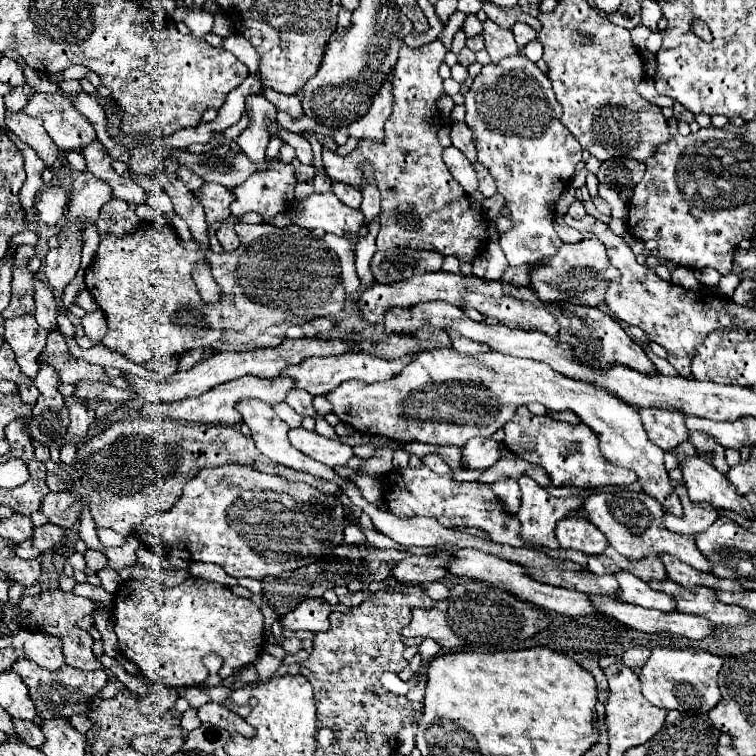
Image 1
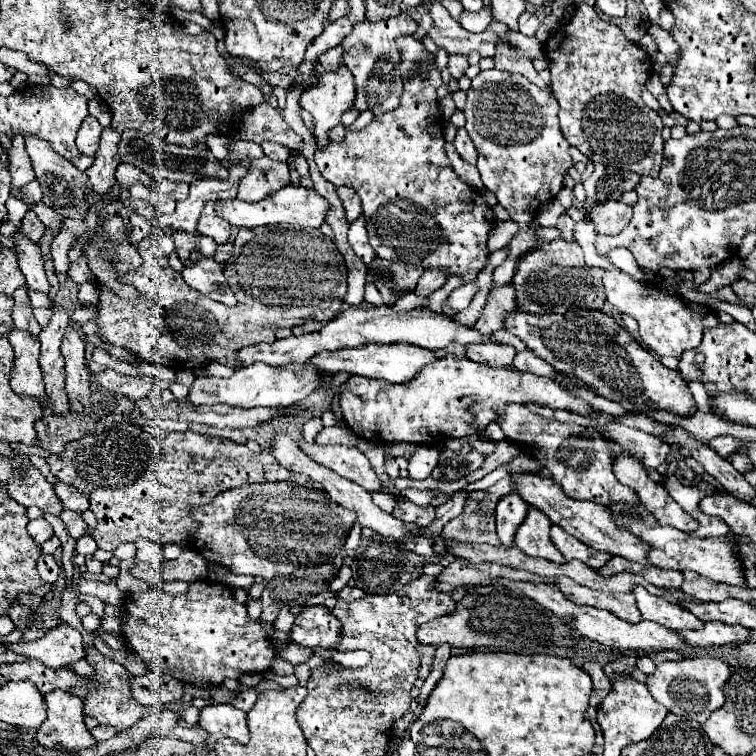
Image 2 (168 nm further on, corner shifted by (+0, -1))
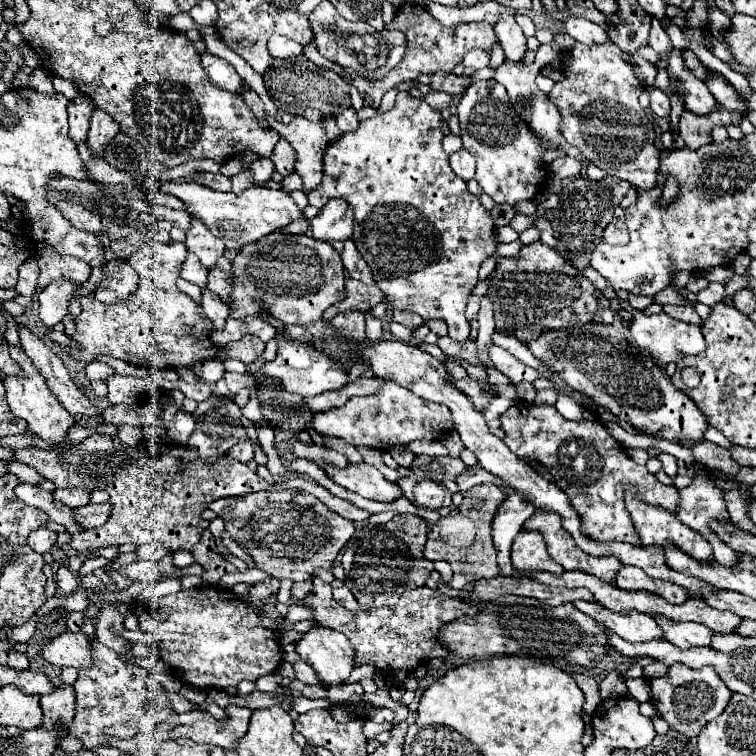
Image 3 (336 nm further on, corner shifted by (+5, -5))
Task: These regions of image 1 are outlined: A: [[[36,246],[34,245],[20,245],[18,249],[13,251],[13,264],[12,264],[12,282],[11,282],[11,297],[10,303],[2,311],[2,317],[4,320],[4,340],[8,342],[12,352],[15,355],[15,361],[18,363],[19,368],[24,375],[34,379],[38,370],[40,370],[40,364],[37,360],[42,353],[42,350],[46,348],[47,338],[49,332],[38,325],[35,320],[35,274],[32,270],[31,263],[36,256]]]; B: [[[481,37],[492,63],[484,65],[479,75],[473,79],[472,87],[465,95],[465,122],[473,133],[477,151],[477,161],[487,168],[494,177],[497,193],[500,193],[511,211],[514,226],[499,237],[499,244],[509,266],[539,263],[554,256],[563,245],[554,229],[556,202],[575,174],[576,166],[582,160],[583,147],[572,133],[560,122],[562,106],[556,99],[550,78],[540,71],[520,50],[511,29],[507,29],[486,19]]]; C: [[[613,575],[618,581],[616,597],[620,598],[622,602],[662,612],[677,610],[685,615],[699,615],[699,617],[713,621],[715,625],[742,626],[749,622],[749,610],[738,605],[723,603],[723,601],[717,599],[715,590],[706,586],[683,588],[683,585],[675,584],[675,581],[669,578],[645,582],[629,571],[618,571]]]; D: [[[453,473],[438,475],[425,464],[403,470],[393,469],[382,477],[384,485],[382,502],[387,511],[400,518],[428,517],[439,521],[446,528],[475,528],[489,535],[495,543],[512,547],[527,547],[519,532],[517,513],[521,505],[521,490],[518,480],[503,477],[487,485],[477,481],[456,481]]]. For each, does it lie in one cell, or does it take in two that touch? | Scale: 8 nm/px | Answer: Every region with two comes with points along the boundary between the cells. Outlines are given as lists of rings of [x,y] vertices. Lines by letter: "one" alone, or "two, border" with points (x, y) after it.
A: two, border (32, 314), (25, 312), (5, 320)
B: two, border (521, 51), (503, 57), (497, 63), (492, 62)
C: two, border (646, 584), (654, 589), (665, 592), (673, 601), (676, 609)
D: two, border (492, 486), (491, 489), (494, 495), (502, 503), (504, 509), (514, 514)

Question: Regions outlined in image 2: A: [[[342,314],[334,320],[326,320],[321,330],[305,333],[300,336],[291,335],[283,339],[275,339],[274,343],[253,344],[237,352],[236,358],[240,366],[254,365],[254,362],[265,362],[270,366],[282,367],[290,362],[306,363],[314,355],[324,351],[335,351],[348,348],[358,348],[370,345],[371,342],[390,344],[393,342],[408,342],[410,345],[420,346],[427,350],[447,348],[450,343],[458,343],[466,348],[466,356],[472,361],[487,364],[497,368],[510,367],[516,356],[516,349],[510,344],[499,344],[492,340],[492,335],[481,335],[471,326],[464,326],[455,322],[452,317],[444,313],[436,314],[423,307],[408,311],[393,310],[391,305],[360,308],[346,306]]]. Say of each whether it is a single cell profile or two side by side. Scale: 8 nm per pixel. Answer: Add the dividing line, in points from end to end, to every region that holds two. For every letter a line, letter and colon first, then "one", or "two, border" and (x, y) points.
A: two, border (492, 341), (469, 343), (464, 346)

